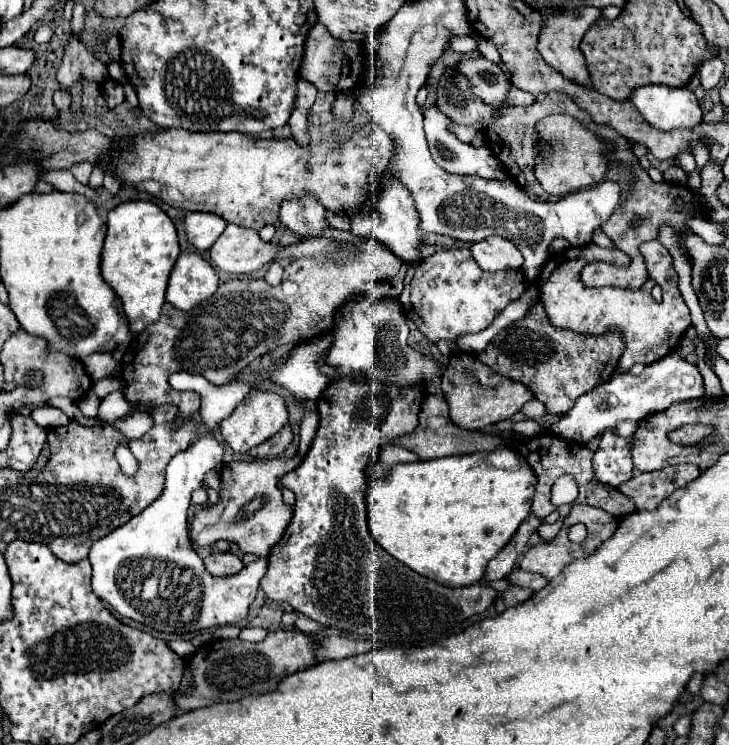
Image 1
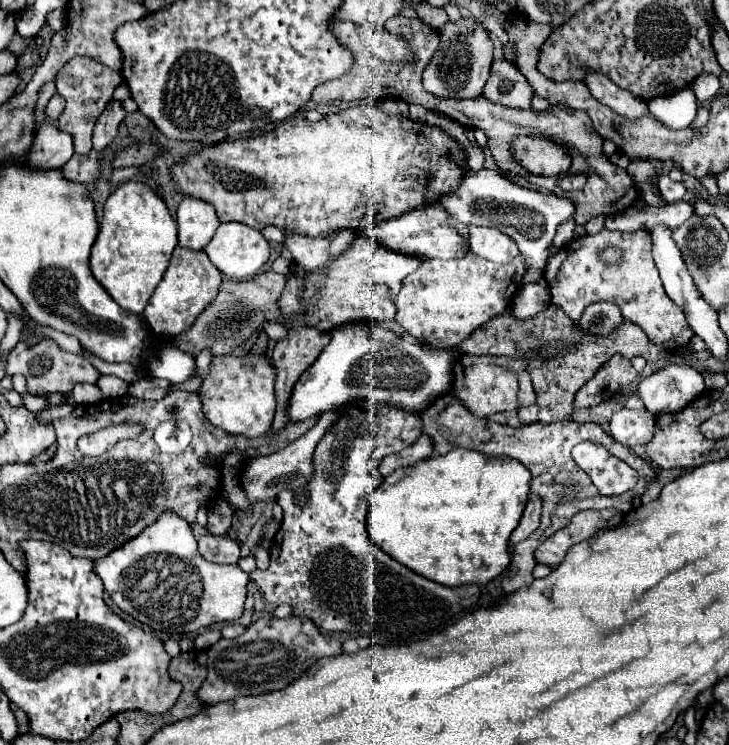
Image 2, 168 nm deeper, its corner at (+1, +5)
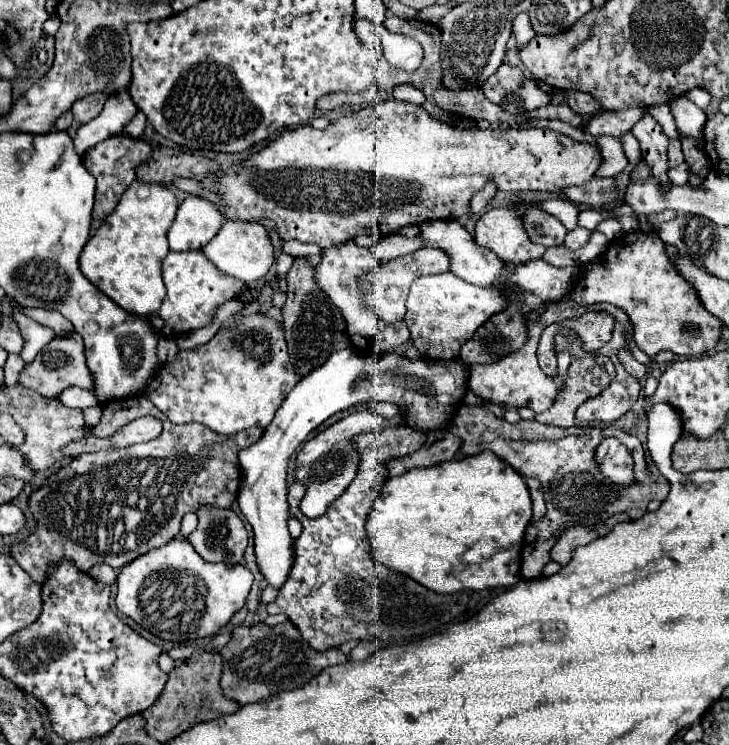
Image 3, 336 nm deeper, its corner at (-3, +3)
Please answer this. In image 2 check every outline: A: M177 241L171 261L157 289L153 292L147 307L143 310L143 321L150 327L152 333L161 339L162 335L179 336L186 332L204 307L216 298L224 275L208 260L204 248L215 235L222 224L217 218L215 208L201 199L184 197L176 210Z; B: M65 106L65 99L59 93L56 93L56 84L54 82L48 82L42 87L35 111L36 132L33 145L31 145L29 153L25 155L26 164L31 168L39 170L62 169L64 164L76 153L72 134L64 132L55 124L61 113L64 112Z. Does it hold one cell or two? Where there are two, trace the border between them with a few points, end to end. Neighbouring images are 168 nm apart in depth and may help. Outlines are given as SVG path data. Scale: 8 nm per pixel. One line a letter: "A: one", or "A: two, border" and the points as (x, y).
A: two, border (178, 246), (191, 249), (203, 250)
B: two, border (56, 93), (48, 100), (44, 108), (44, 115), (55, 122)

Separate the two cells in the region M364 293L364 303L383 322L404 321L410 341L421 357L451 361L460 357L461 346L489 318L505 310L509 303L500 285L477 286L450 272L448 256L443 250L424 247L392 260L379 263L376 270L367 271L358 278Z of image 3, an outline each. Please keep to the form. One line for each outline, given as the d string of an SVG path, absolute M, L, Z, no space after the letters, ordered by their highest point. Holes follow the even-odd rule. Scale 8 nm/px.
M424 247L414 250L405 255L396 256L392 260L379 263L376 270L367 271L362 277L358 278L360 287L364 293L364 303L375 312L383 322L392 324L404 321L407 311L407 297L413 280L418 276L442 274L450 271L448 256L443 250L437 248Z
M450 271L442 274L418 276L413 280L407 297L407 311L404 322L408 326L410 341L416 346L421 357L428 359L451 361L460 357L461 346L471 339L472 334L483 326L489 318L507 308L509 301L502 294L500 285L488 287L477 286L462 280Z

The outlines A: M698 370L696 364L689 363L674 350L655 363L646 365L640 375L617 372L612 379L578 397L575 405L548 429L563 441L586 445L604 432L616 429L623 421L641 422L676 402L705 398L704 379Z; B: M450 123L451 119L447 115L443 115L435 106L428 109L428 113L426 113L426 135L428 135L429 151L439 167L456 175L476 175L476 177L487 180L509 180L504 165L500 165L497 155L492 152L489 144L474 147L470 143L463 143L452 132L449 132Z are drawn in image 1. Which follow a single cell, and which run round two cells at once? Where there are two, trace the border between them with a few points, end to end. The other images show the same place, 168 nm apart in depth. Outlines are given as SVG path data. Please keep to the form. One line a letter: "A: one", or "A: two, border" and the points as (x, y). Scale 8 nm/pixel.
A: one
B: one

